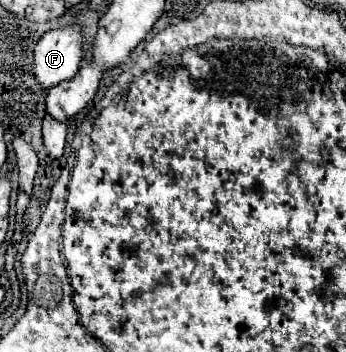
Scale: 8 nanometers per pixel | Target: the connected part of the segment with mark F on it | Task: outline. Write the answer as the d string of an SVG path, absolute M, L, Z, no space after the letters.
M80 26L46 32L34 48L34 78L42 88L70 80L82 62Z

